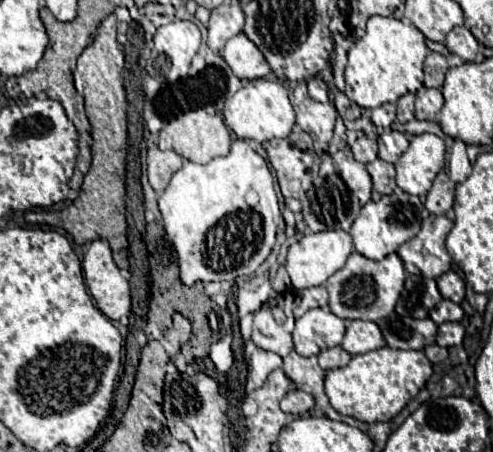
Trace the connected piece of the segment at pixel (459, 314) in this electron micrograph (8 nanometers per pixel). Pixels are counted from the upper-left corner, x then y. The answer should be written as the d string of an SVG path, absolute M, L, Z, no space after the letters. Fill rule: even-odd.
M441 300L433 310L431 310L431 318L441 324L441 322L459 322L463 318L463 310L459 304L451 302L451 300Z

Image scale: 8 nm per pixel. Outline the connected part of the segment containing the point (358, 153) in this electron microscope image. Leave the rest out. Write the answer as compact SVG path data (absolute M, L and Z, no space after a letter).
M359 134L357 142L351 146L353 154L355 154L355 160L363 162L363 164L369 164L371 160L377 158L377 142L367 138L365 134Z

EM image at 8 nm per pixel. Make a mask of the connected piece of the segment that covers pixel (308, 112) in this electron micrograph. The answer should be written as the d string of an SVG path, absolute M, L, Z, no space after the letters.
M301 82L291 92L291 104L297 112L297 124L313 138L317 154L325 154L329 148L329 140L333 136L335 120L337 120L337 110L333 103L315 102L307 94L305 82Z

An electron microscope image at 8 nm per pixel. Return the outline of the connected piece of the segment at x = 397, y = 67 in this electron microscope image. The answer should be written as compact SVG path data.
M373 16L367 22L367 32L347 52L345 94L361 108L377 108L387 102L397 102L403 94L415 94L423 86L423 64L429 54L425 36L405 20Z

